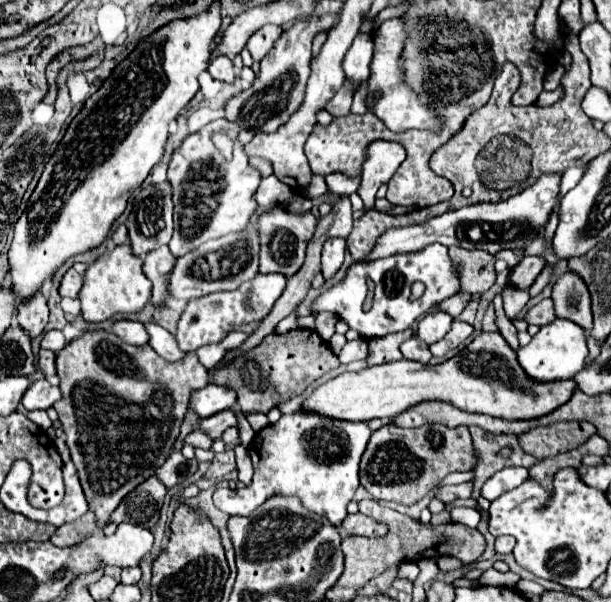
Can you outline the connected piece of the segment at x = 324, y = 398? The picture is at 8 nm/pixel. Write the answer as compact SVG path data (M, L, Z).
M480 332L470 342L470 360L468 348L464 348L460 354L440 366L398 360L390 364L370 366L360 372L344 372L318 386L302 402L300 410L322 414L326 418L368 422L374 418L394 418L396 414L424 400L444 400L466 412L478 412L506 420L534 420L566 404L574 390L574 380L546 384L532 382L520 368L516 352L498 332Z

